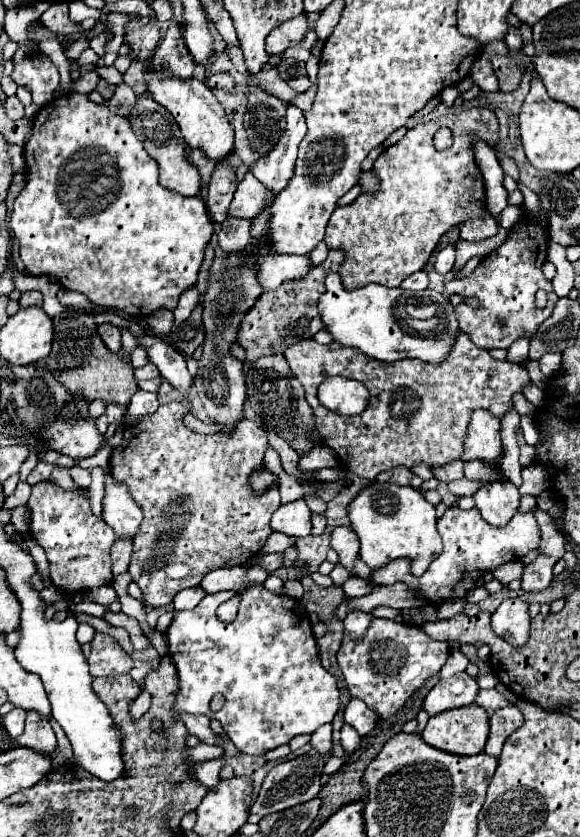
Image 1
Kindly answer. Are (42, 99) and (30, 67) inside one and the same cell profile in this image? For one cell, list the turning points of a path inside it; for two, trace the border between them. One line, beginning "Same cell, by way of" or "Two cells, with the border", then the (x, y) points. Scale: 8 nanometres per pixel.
Same cell, by way of (37, 83)

